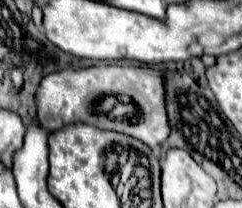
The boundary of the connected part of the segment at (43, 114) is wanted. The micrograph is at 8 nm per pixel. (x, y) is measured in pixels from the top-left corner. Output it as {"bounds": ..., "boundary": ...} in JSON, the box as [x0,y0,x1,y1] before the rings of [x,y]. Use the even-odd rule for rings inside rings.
{"bounds":[36,66,170,148],"boundary":[[[94,66],[94,68],[82,68],[82,70],[62,70],[62,72],[54,72],[42,78],[38,90],[36,90],[36,116],[40,126],[50,134],[60,130],[64,124],[70,124],[70,116],[72,122],[82,122],[82,124],[92,124],[94,128],[106,128],[106,130],[114,130],[114,132],[122,132],[128,134],[140,142],[144,142],[146,146],[154,148],[160,146],[168,134],[170,134],[170,126],[168,126],[168,118],[166,118],[166,110],[164,110],[164,86],[162,86],[162,72],[150,68],[132,68],[132,66]],[[104,94],[124,94],[128,96],[134,104],[138,104],[142,118],[138,124],[130,124],[124,120],[108,120],[104,114],[96,114],[92,110],[92,100]]]}

